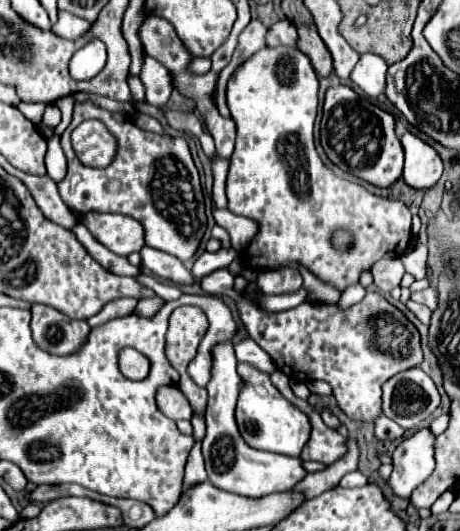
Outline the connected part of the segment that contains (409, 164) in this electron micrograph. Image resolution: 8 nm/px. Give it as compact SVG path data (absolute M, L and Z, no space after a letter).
M405 133L401 137L401 143L405 149L405 183L415 189L433 187L443 173L443 161L439 153L413 133Z

